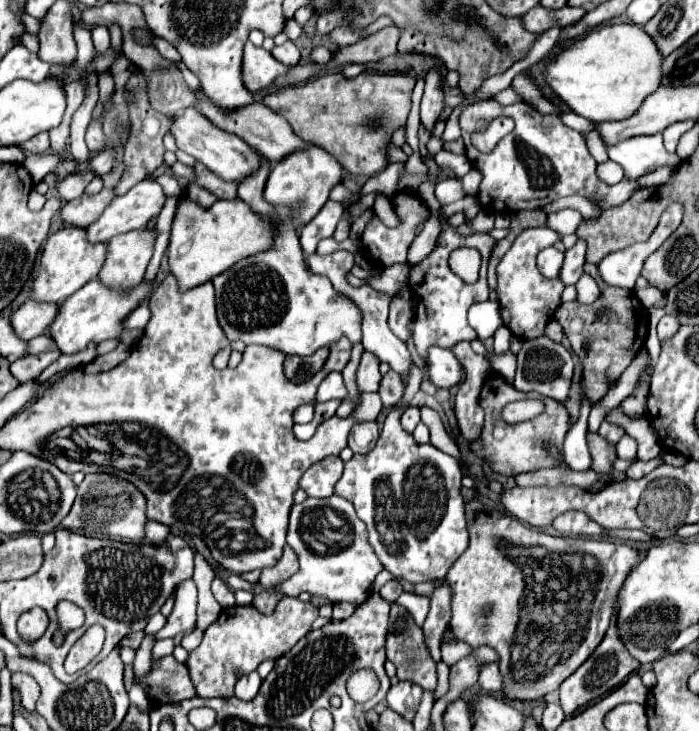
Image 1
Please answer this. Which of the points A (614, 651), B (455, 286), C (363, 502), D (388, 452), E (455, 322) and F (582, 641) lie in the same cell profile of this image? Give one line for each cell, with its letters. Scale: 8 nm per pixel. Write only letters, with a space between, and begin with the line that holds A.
A
B E
C D
F

